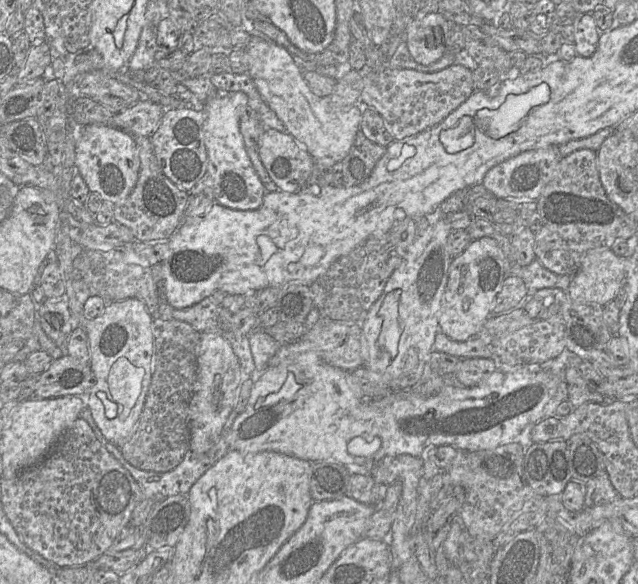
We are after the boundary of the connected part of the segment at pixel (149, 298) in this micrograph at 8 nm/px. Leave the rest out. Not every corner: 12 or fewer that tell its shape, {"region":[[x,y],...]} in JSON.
{"region":[[81,247],[73,267],[91,295],[137,297],[158,317],[150,267],[126,262],[122,249]]}

